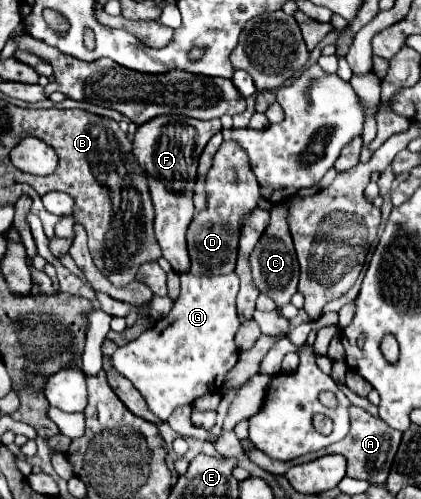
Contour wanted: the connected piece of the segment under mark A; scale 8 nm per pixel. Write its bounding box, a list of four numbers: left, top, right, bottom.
[296,407,402,483]

